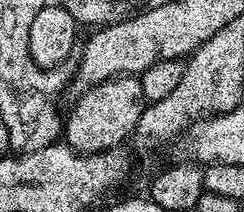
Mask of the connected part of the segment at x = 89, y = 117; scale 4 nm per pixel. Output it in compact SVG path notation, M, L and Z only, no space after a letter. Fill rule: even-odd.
M120 76L117 82L119 86L108 86L102 82L100 86L94 87L93 91L99 98L90 98L88 93L84 93L83 106L75 102L79 114L75 113L75 122L65 122L65 142L72 150L87 155L111 152L114 146L122 144L123 134L130 135L139 125L145 102L138 77ZM91 106L103 106L103 110L91 110Z

